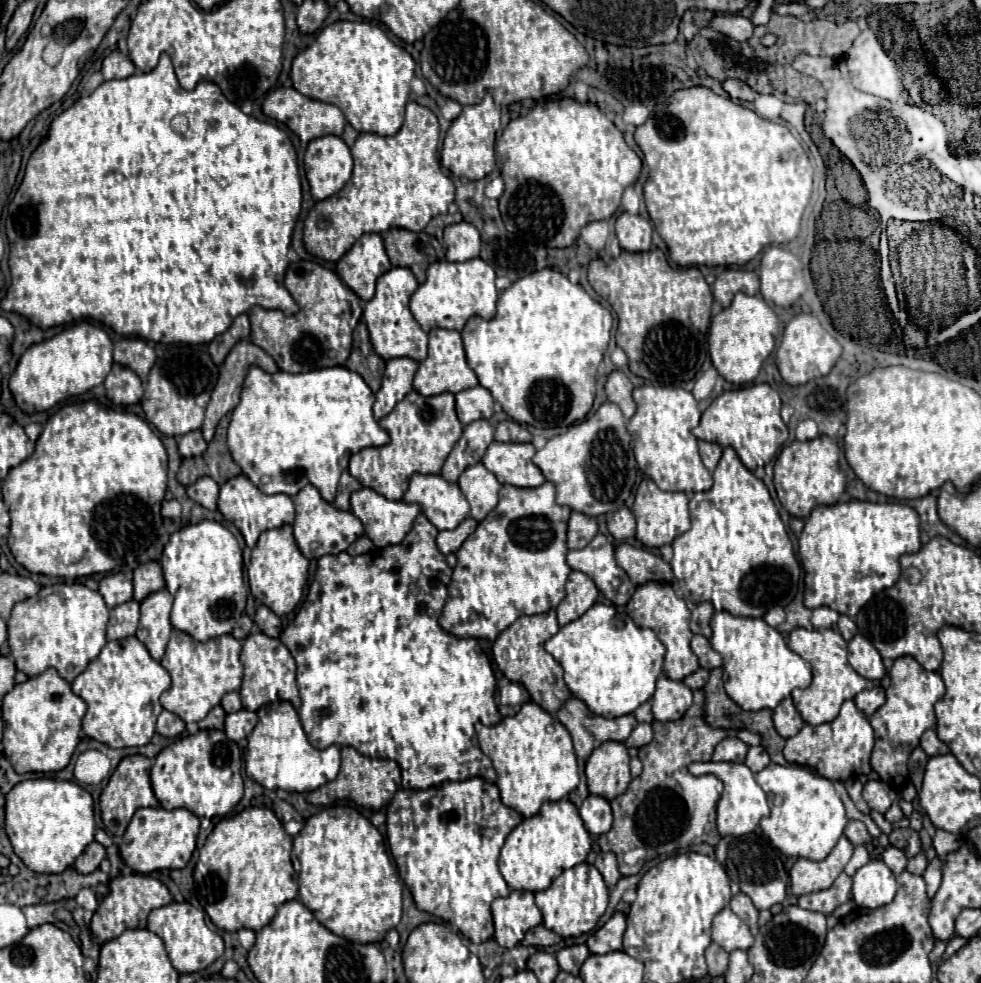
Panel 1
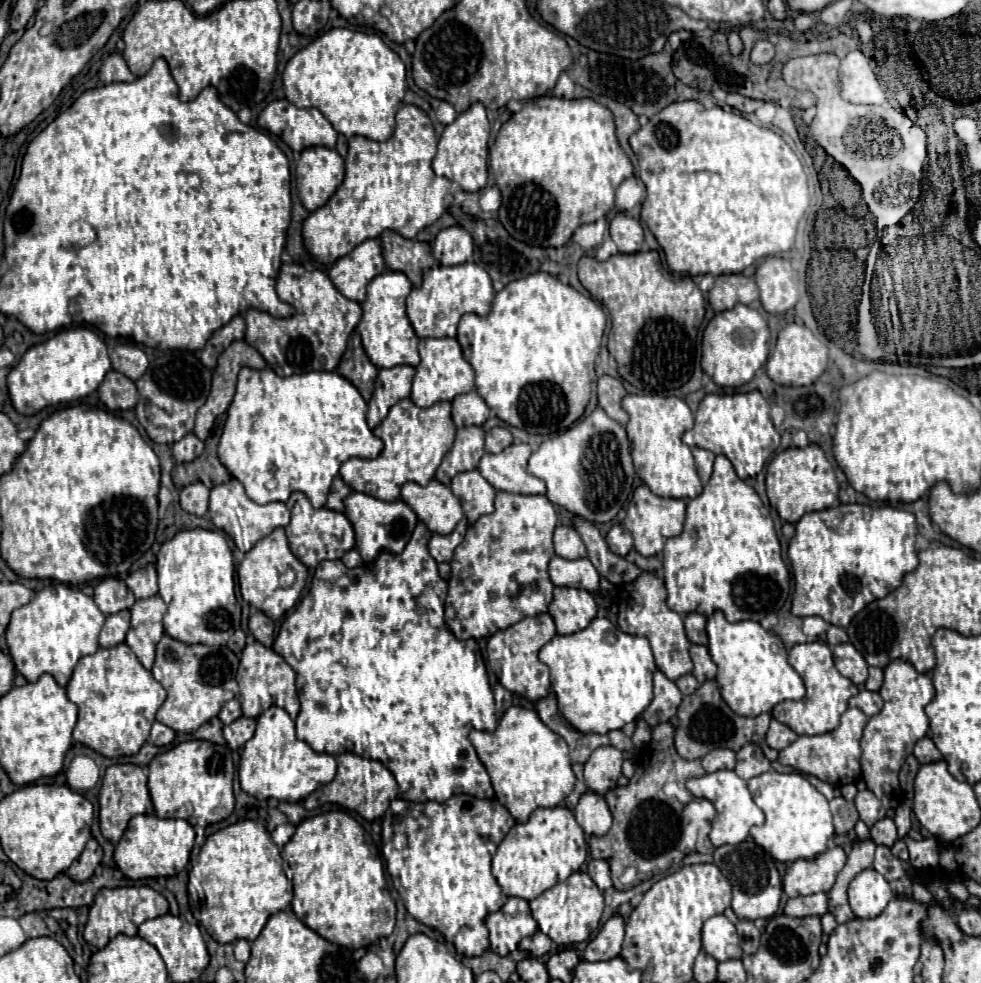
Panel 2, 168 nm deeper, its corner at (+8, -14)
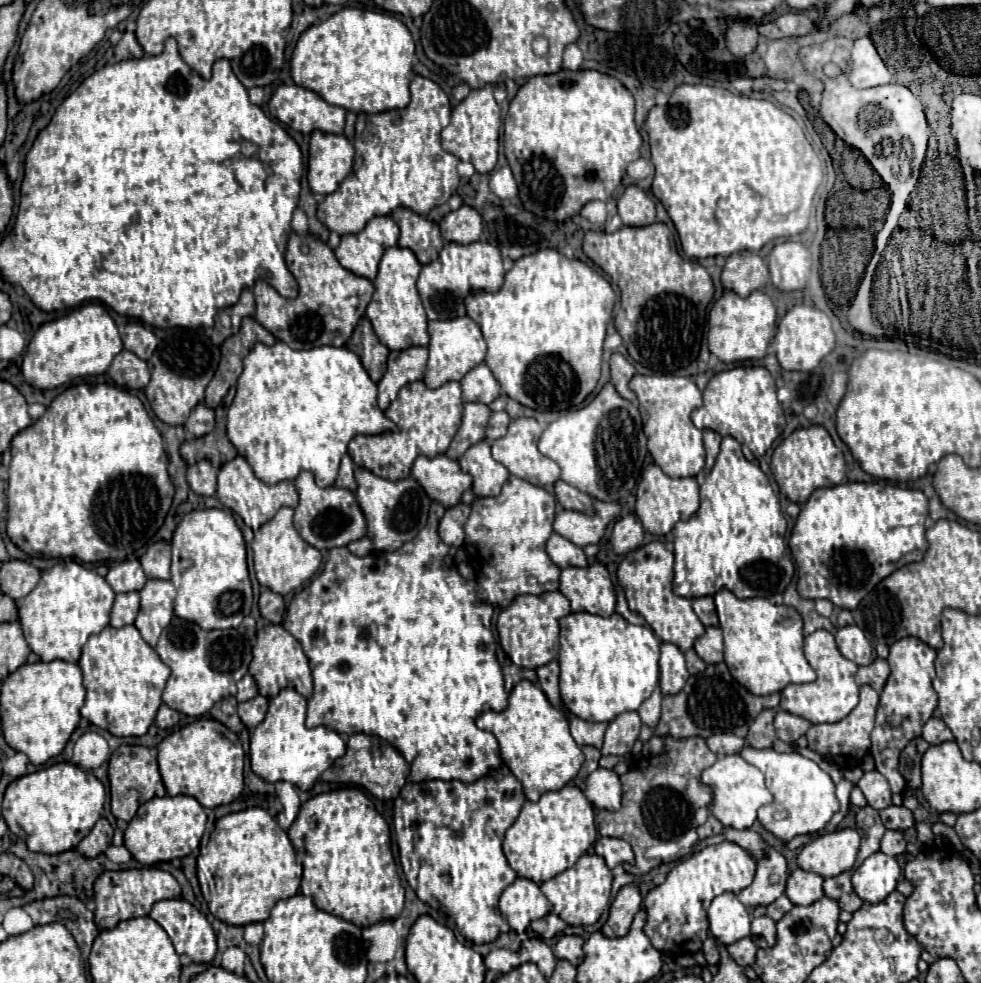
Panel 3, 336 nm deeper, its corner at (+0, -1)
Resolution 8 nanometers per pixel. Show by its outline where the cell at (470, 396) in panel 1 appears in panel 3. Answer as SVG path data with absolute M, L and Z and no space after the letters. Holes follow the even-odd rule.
M482 362L480 366L472 368L462 380L462 398L466 402L482 402L482 404L490 404L494 398L500 396L500 384L494 378L494 374L490 372L490 368Z

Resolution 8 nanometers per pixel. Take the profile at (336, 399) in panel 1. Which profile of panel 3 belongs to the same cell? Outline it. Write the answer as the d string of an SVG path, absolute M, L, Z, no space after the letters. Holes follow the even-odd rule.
M286 342L274 346L256 344L244 358L244 372L236 384L236 398L228 410L228 438L252 466L254 474L266 484L296 478L302 470L314 474L316 484L332 486L340 458L356 434L382 434L396 430L376 402L376 384L370 380L360 358L346 346L318 346L312 350L292 350Z

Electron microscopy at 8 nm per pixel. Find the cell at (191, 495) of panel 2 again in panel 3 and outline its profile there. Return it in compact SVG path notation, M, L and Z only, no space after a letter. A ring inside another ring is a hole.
M200 460L188 466L188 484L200 496L214 496L216 494L216 474L218 468L210 464L210 460Z

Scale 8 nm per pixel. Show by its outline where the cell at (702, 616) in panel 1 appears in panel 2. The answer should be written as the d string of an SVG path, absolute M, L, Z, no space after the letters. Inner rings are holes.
M700 613L686 615L684 625L686 625L686 637L690 639L690 643L696 643L696 645L706 645L708 643L706 617L704 615L700 615Z

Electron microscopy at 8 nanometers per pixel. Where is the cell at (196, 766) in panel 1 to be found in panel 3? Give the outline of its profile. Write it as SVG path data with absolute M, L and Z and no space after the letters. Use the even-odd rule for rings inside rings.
M200 718L158 744L158 766L170 796L188 794L202 806L216 808L236 800L244 788L244 748L240 738L214 718Z

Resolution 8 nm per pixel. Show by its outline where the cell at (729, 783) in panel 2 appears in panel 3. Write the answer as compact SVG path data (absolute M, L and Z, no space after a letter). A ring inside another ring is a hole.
M738 754L718 758L710 768L706 768L702 772L702 784L710 786L712 794L714 794L712 814L724 826L732 826L736 830L750 828L756 822L758 808L772 802L772 794L764 784L764 774L756 766L744 762L744 758L740 758Z

